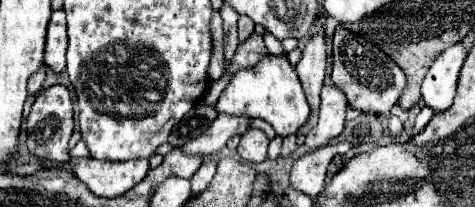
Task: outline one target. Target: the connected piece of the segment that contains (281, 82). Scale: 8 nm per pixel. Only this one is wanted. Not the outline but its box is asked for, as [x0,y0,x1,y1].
[215,55,311,137]

